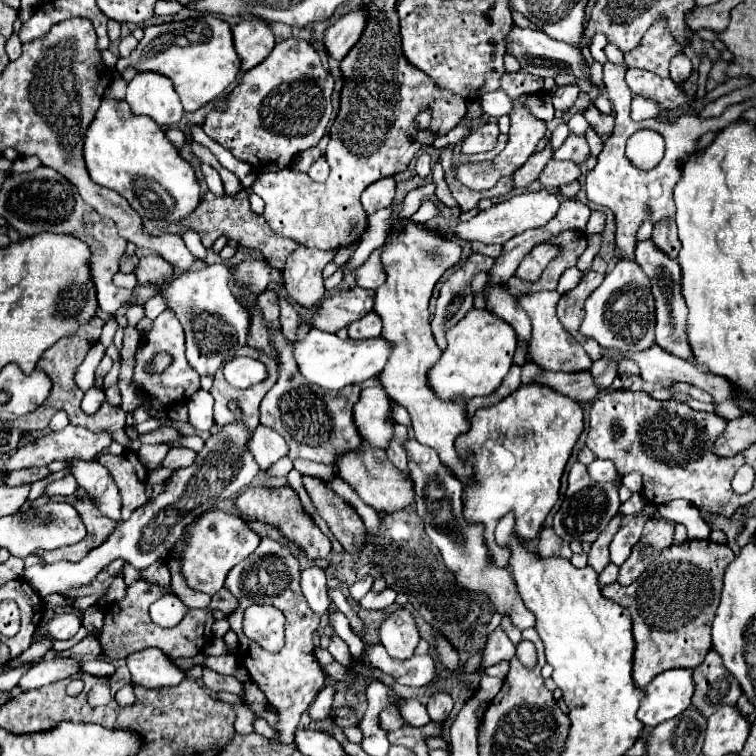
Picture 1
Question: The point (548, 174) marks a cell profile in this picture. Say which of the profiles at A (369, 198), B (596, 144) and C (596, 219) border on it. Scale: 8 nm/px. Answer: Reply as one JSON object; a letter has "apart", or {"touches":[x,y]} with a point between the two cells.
{"A":"apart","B":"apart","C":"apart"}

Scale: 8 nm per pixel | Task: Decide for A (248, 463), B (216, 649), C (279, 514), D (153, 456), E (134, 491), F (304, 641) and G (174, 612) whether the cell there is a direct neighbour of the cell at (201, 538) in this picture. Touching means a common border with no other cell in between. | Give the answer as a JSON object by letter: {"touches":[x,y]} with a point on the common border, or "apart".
{"A":{"touches":[198,517]},"B":"apart","C":{"touches":[241,514]},"D":"apart","E":"apart","F":{"touches":[239,562]},"G":"apart"}

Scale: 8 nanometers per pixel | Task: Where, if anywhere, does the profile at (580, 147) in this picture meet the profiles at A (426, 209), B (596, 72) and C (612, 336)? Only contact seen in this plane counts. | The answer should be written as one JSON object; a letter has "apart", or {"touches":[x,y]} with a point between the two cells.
{"A":"apart","B":"apart","C":"apart"}

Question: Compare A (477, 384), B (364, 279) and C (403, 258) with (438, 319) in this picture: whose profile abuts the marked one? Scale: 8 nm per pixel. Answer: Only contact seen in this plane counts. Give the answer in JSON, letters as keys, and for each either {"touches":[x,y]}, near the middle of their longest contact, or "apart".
{"A":{"touches":[453,326]},"B":"apart","C":{"touches":[433,335]}}

